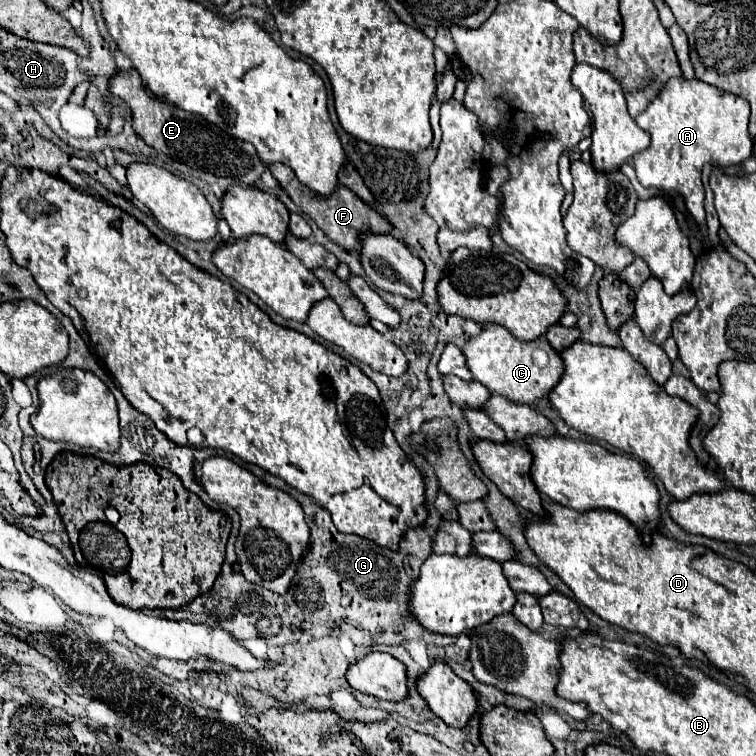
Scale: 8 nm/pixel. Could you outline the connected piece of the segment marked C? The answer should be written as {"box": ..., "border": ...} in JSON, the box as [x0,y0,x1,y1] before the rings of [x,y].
{"box":[462,324,564,406],"border":[[[488,324],[484,330],[470,338],[462,348],[468,368],[474,376],[474,380],[482,382],[492,394],[500,394],[516,404],[528,404],[534,406],[536,400],[550,394],[550,390],[558,384],[560,376],[564,374],[564,362],[560,354],[546,342],[522,342],[508,328],[500,324]]]}

